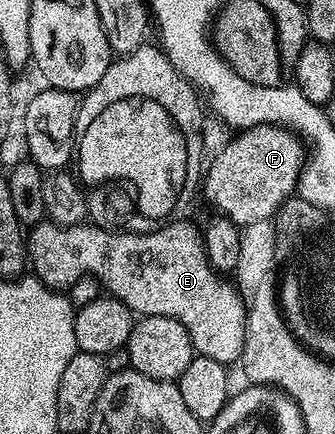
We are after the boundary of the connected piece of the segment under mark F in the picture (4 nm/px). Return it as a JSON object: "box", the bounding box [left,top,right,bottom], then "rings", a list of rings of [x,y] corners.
{"box":[205,125,305,227],"rings":[[[255,125],[252,129],[245,129],[234,134],[235,138],[232,139],[231,142],[228,143],[227,146],[224,147],[223,150],[220,151],[219,154],[216,155],[215,158],[210,161],[205,169],[205,189],[207,185],[207,197],[212,201],[213,204],[216,205],[218,212],[222,214],[224,217],[231,218],[232,221],[235,222],[236,225],[240,227],[244,227],[249,224],[257,223],[258,221],[270,221],[272,218],[276,216],[276,213],[279,212],[279,209],[282,207],[284,201],[287,198],[290,198],[292,194],[296,192],[298,183],[299,183],[299,175],[303,172],[305,166],[305,145],[302,140],[292,130],[281,126],[281,125]]]}

